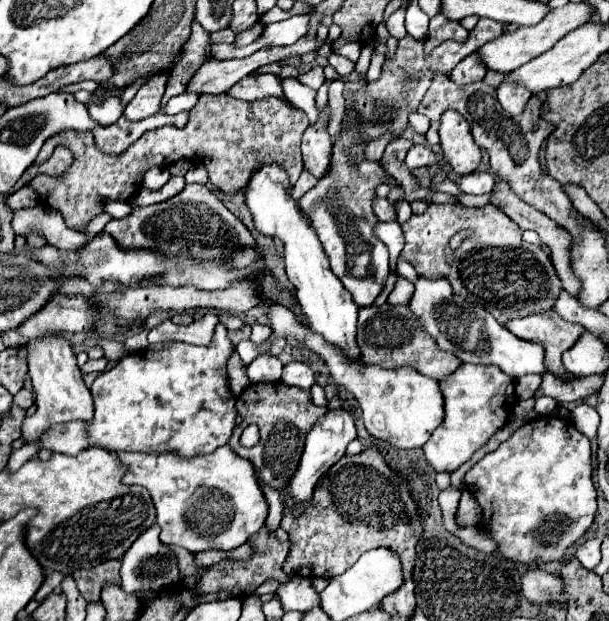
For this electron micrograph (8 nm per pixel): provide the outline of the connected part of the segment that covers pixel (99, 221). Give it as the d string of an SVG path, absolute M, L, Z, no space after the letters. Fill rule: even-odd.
M99 214L99 216L95 216L95 218L85 226L87 236L95 236L95 234L99 234L99 232L107 226L107 222L111 222L111 220L113 220L113 216L109 216L109 214Z

